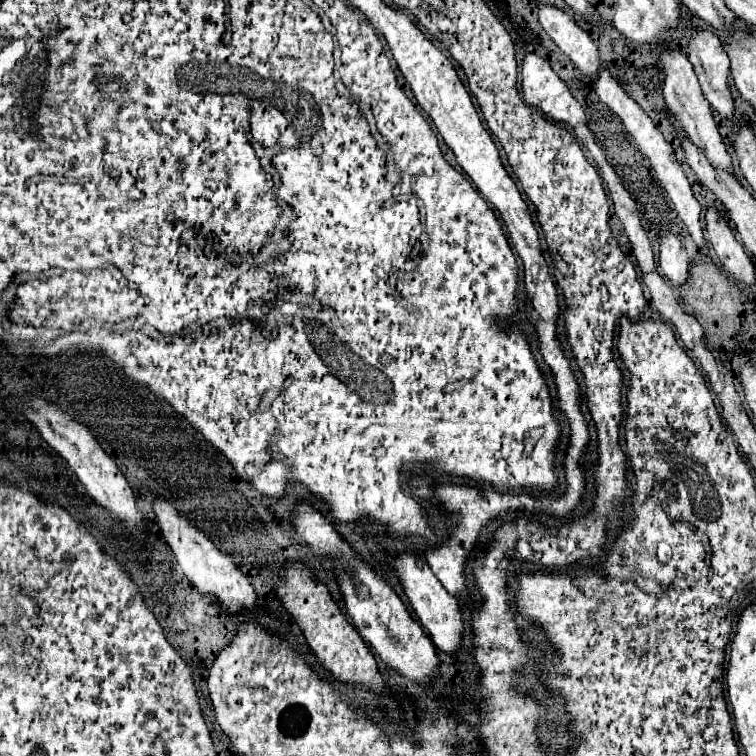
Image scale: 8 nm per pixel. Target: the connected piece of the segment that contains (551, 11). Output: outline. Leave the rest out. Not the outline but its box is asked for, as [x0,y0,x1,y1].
[539,5,601,77]

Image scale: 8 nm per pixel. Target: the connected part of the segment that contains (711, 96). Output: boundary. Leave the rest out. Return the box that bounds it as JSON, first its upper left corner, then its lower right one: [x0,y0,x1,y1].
[689,29,735,121]

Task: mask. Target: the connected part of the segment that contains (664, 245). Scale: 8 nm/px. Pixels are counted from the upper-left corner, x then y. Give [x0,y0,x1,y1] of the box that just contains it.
[659,235,689,287]

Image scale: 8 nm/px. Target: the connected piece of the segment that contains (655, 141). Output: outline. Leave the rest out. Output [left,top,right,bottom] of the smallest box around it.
[595,71,707,249]

